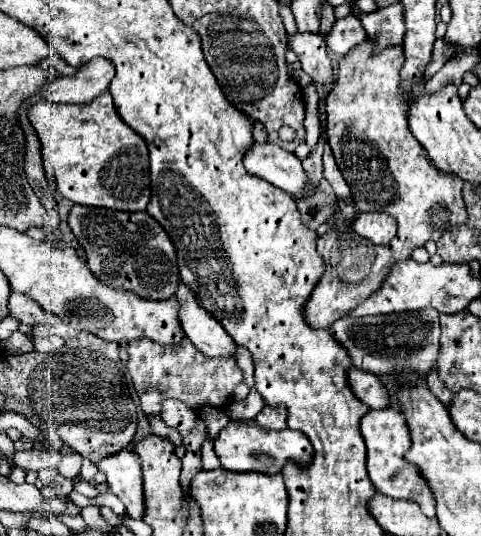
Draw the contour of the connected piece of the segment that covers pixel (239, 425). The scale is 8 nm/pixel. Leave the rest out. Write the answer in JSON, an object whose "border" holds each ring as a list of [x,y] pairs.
{"border":[[[255,420],[249,422],[229,422],[219,438],[215,440],[215,454],[221,460],[221,468],[229,472],[263,472],[267,476],[281,474],[281,468],[287,460],[305,468],[311,464],[313,446],[307,436],[299,430],[265,430]]]}

